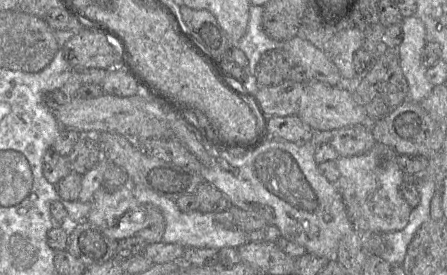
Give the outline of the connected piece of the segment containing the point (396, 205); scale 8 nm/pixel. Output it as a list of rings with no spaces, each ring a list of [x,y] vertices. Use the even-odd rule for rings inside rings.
[[[376,142],[367,153],[351,157],[340,156],[337,159],[340,172],[337,187],[353,227],[358,232],[395,232],[408,224],[412,208],[400,192],[404,173],[397,163],[398,155],[389,146]]]

